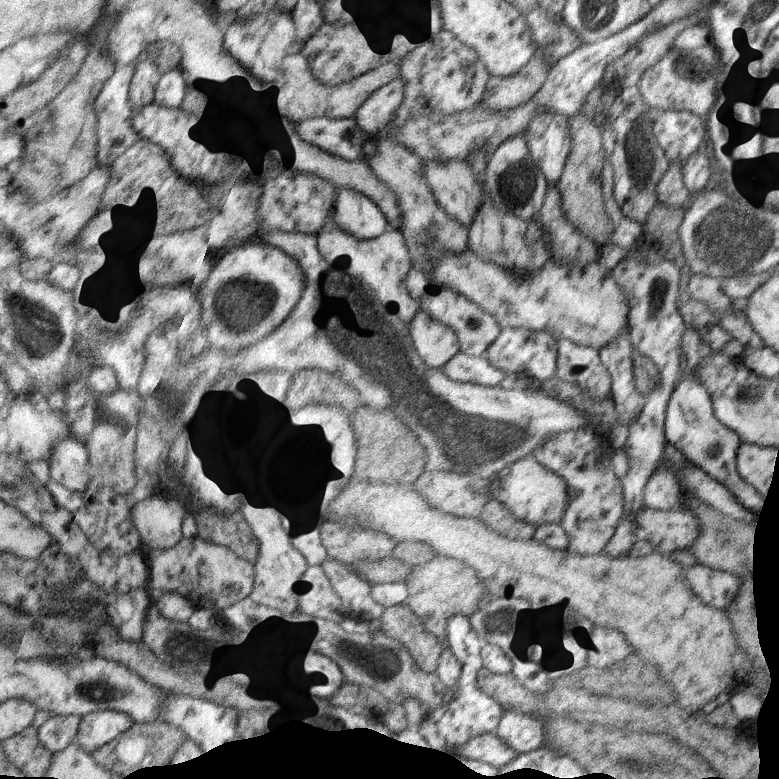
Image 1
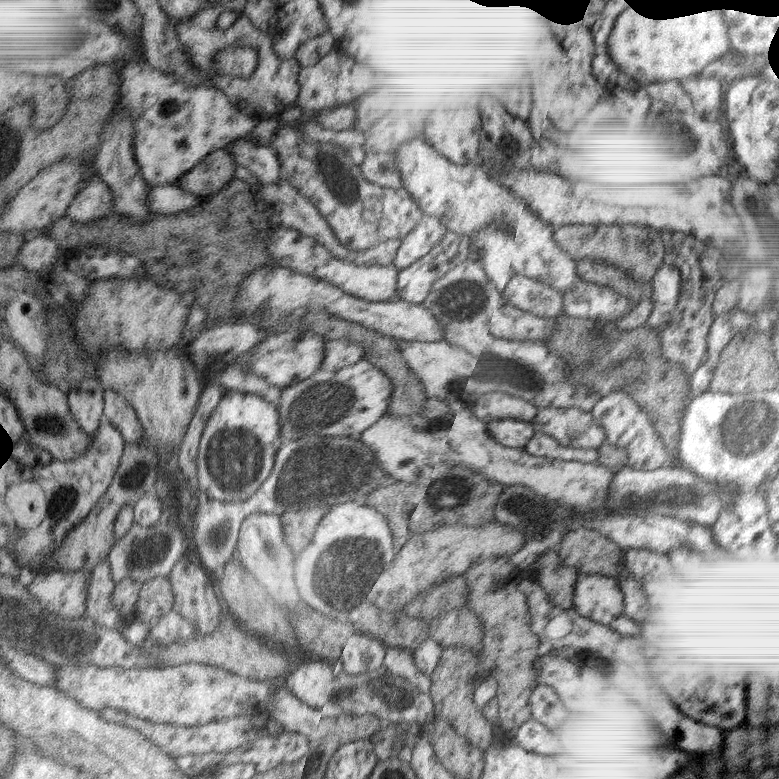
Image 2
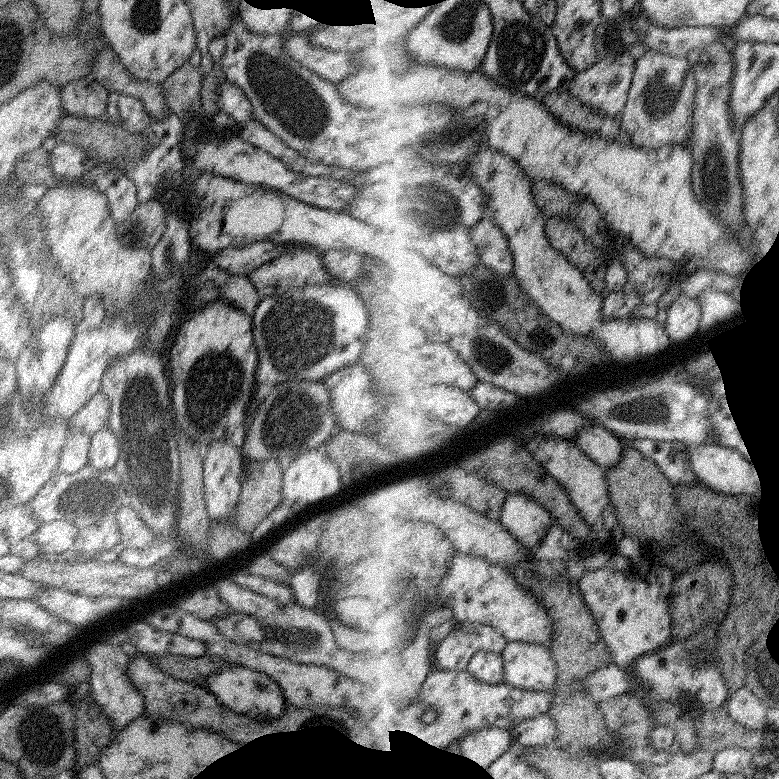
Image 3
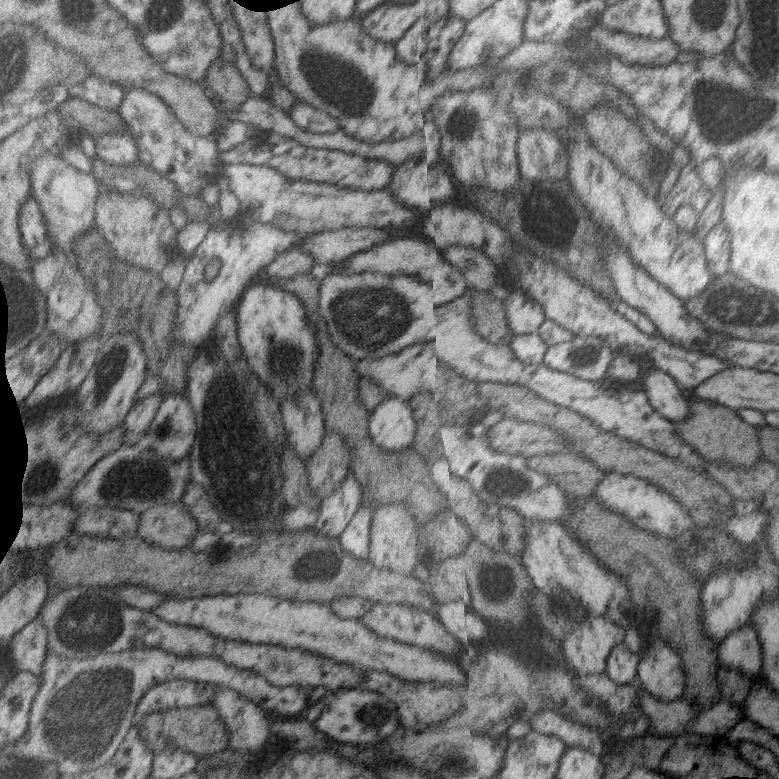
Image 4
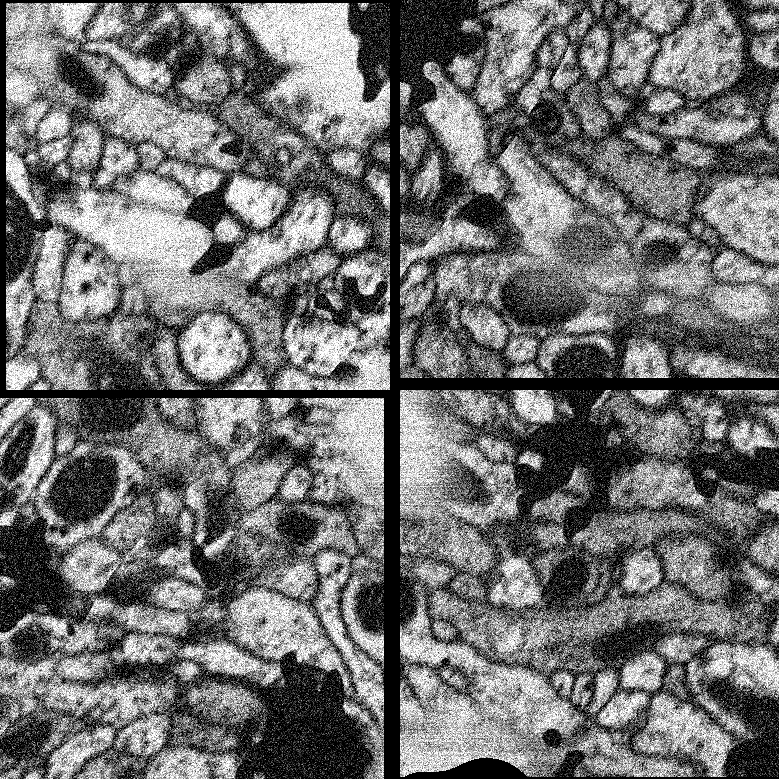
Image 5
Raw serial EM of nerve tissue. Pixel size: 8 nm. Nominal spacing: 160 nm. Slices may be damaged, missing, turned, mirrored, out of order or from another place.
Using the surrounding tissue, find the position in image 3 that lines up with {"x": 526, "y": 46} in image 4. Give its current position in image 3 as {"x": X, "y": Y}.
{"x": 494, "y": 133}

